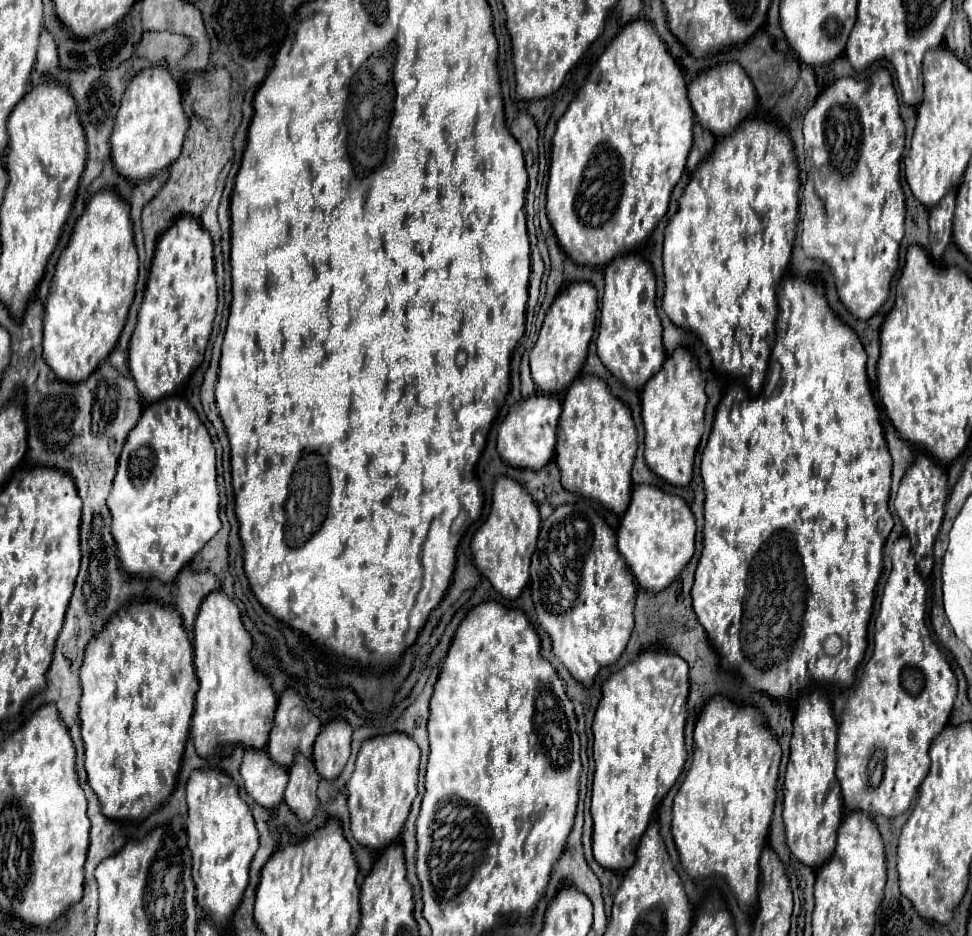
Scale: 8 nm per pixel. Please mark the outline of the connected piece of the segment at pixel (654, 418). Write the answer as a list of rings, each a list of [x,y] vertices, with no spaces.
[[[675,349],[657,375],[647,381],[641,395],[645,425],[645,463],[661,479],[673,485],[687,485],[693,477],[697,445],[705,423],[705,381],[695,357],[687,349]]]

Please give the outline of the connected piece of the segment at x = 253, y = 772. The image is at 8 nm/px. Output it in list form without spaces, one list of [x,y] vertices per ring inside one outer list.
[[[245,751],[241,763],[241,777],[245,781],[245,789],[255,803],[265,809],[273,809],[281,805],[289,773],[285,767],[273,763],[267,753],[255,755],[255,751]]]

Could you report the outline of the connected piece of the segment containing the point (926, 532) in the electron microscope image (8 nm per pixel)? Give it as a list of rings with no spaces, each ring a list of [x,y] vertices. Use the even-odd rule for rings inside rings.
[[[917,455],[915,463],[907,469],[907,473],[901,479],[899,493],[895,499],[895,509],[901,517],[903,529],[911,541],[913,547],[913,559],[917,563],[917,569],[923,577],[931,575],[933,567],[933,543],[937,537],[937,531],[943,521],[943,509],[947,501],[947,475],[943,473],[943,467],[935,463],[929,455]]]

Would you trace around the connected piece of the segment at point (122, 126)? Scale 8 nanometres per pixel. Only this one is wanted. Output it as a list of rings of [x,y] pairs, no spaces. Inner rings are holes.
[[[165,65],[143,69],[129,83],[111,133],[111,159],[117,173],[129,181],[143,181],[167,169],[181,153],[189,121],[181,105],[179,83]]]

